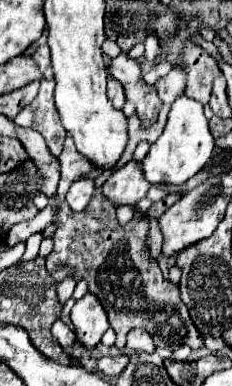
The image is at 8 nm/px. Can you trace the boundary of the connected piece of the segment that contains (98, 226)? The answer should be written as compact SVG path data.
M97 189L89 201L89 207L85 207L81 213L71 211L65 201L59 201L53 223L57 223L53 233L53 251L45 261L49 275L59 283L73 271L71 275L75 281L87 281L89 291L97 295L107 311L109 325L117 333L117 349L125 347L125 337L135 327L147 329L155 337L157 347L163 347L163 341L171 349L189 345L197 351L203 347L203 337L193 325L189 311L179 297L179 287L161 275L155 261L149 261L145 247L149 223L145 217L139 221L129 221L127 227L121 227L117 223L113 205Z

